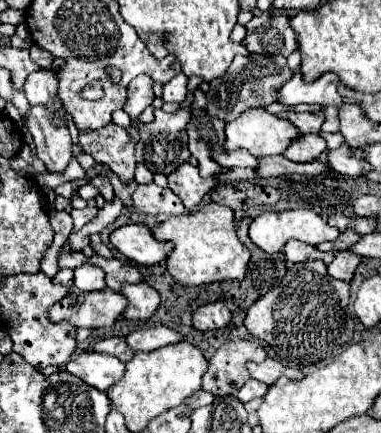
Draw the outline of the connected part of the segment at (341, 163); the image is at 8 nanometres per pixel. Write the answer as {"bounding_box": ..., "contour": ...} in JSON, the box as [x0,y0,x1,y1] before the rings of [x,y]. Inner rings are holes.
{"bounding_box":[327,145,365,177],"contour":[[[341,145],[339,149],[331,149],[327,151],[327,165],[337,171],[337,173],[343,173],[343,175],[351,175],[351,177],[357,177],[363,173],[365,165],[361,159],[353,157],[351,155],[351,149],[347,145]]]}

